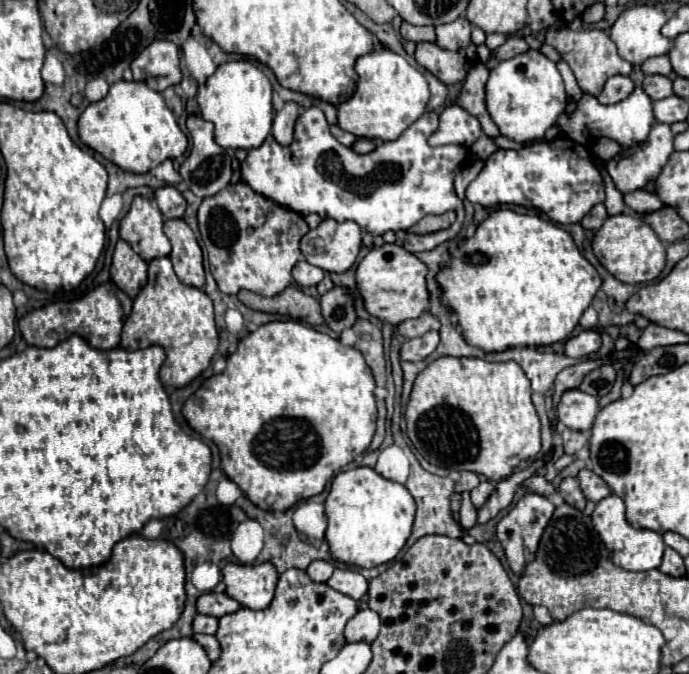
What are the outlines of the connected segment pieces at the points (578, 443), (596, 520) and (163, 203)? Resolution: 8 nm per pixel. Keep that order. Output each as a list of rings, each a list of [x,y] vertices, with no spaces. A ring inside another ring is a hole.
[[[564,428],[562,432],[562,440],[564,440],[564,450],[566,454],[576,454],[580,448],[586,446],[586,436],[578,430],[572,430],[572,428]]]
[[[610,494],[608,498],[604,498],[596,504],[596,510],[592,514],[592,524],[616,566],[630,570],[630,572],[644,572],[644,570],[652,570],[652,568],[660,566],[662,552],[666,548],[662,534],[658,534],[654,530],[646,530],[646,528],[634,528],[626,520],[626,506],[624,506],[622,498],[618,498],[616,494]]]
[[[160,186],[156,190],[156,202],[164,218],[182,218],[186,210],[184,196],[174,186]]]

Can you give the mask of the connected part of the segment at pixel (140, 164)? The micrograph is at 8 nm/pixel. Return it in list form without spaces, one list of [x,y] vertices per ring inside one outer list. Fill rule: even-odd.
[[[120,80],[112,84],[106,98],[88,104],[82,112],[78,132],[86,146],[118,164],[122,170],[134,174],[150,172],[160,162],[182,156],[188,148],[188,138],[178,128],[172,110],[156,90],[146,86],[146,82]]]

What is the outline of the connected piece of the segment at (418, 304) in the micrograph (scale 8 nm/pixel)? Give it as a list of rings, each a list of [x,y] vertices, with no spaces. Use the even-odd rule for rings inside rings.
[[[384,244],[380,248],[372,248],[358,264],[356,282],[358,290],[364,298],[366,310],[390,324],[400,324],[410,318],[418,318],[430,306],[430,292],[426,286],[428,266],[398,244]]]

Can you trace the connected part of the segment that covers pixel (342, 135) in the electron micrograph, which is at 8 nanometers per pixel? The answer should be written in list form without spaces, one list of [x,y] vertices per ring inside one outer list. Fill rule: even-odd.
[[[330,126],[330,132],[332,132],[332,136],[334,136],[340,144],[344,144],[344,146],[352,146],[354,140],[358,140],[358,136],[352,136],[350,132],[344,132],[340,126]]]

